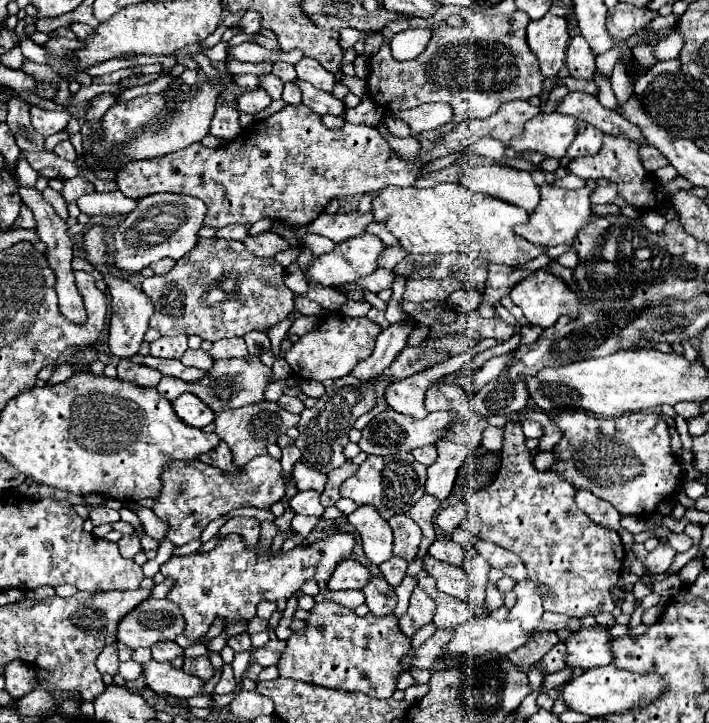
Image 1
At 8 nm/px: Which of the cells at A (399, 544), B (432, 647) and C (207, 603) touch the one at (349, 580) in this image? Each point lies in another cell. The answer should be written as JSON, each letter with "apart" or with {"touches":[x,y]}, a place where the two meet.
{"A":"apart","B":"apart","C":{"touches":[335,567]}}

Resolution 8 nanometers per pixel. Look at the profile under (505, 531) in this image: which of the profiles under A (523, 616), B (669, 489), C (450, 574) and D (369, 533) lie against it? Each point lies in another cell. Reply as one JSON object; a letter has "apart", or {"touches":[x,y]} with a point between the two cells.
{"A":{"touches":[540,591]},"B":{"touches":[563,478]},"C":"apart","D":"apart"}

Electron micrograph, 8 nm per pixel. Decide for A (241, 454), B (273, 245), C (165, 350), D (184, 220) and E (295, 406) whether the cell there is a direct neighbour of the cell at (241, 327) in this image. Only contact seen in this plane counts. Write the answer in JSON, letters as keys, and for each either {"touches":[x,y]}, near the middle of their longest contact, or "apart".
{"A":"apart","B":{"touches":[255,252]},"C":{"touches":[174,335]},"D":{"touches":[189,251]},"E":"apart"}

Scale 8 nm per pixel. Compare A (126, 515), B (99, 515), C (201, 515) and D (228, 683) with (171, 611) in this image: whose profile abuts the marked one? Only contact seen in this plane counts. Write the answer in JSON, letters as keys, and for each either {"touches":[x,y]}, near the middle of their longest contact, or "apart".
{"A":"apart","B":"apart","C":"apart","D":"apart"}

